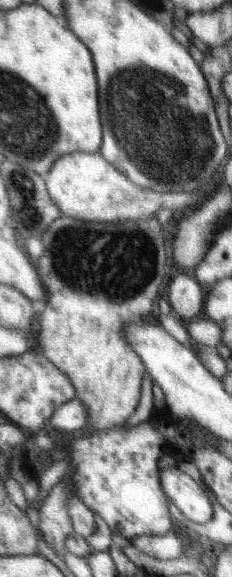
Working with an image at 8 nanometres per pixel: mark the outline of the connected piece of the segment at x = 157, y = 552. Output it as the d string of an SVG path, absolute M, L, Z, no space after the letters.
M174 530L167 535L142 535L136 537L132 544L136 548L154 558L160 560L172 560L184 558L184 542Z

